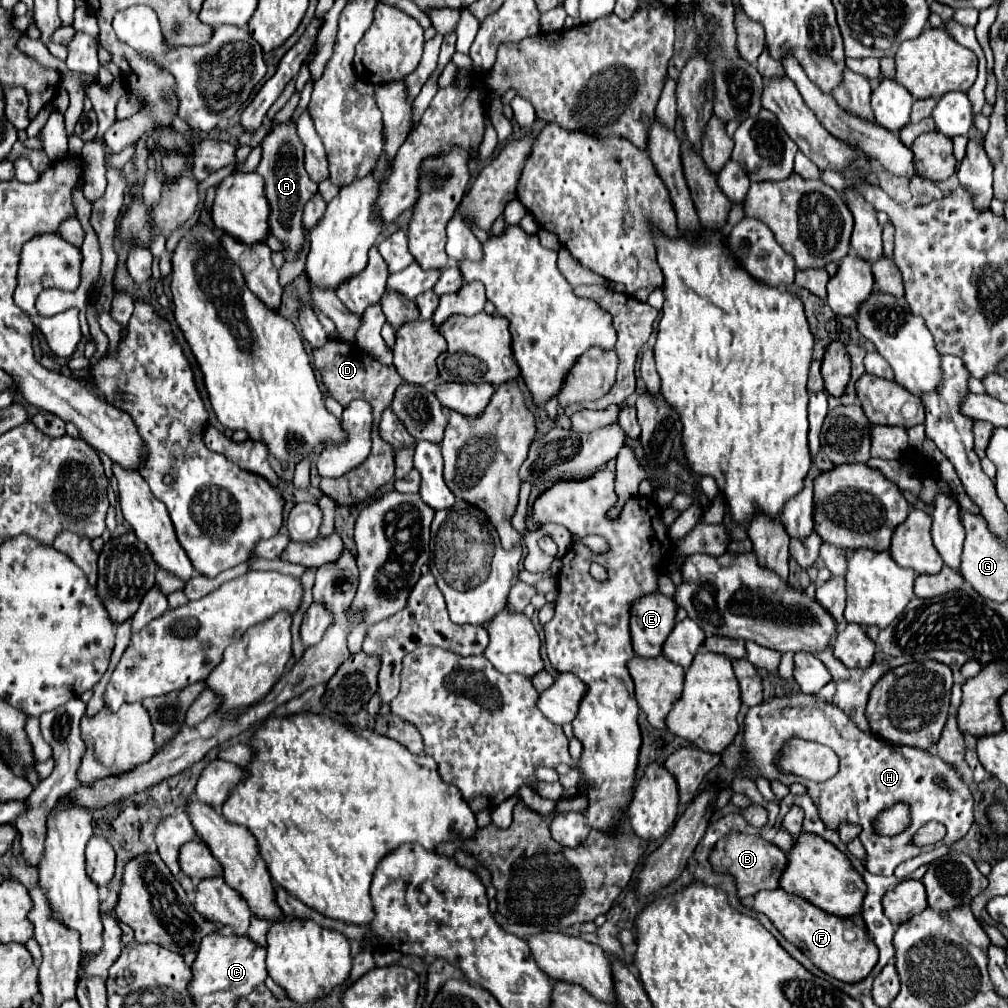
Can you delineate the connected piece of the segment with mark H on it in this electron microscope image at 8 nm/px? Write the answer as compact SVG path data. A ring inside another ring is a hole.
M798 691L788 693L786 697L776 697L770 701L762 701L760 705L754 705L744 717L744 747L748 763L740 769L742 775L762 775L768 781L780 781L784 785L802 783L808 789L808 795L812 797L814 805L818 807L820 819L832 831L838 831L842 823L862 825L860 841L867 855L864 865L874 875L890 877L902 861L932 851L940 845L952 845L954 841L966 835L974 821L974 799L966 783L956 775L952 765L944 763L936 755L930 755L928 751L890 745L874 735L862 733L838 707L816 699L814 695ZM794 737L830 747L840 759L840 771L824 783L814 783L806 781L804 777L780 773L776 767L778 753ZM936 779L942 779L942 785L938 785ZM896 803L906 803L912 809L912 823L894 837L878 835L874 831L876 815L880 815L884 809ZM928 821L942 823L946 827L946 837L934 845L914 847L910 843L912 835Z

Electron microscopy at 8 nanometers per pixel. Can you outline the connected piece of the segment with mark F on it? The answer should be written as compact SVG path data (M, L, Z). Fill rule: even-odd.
M784 889L758 891L754 899L754 911L764 913L788 941L802 949L802 953L830 977L836 977L846 983L856 983L866 977L878 963L878 947L874 945L870 935L852 921L824 913L820 907L812 905L804 897L786 893ZM848 931L856 933L854 941L850 939Z

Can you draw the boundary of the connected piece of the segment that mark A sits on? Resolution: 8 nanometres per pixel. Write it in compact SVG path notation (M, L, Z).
M292 123L276 125L270 135L262 139L262 161L256 167L256 173L264 177L264 193L270 205L270 231L274 237L278 237L284 243L284 261L294 261L302 249L304 243L304 223L302 223L302 211L304 205L314 197L318 185L310 181L308 173L302 165L302 143L298 141L296 127Z

